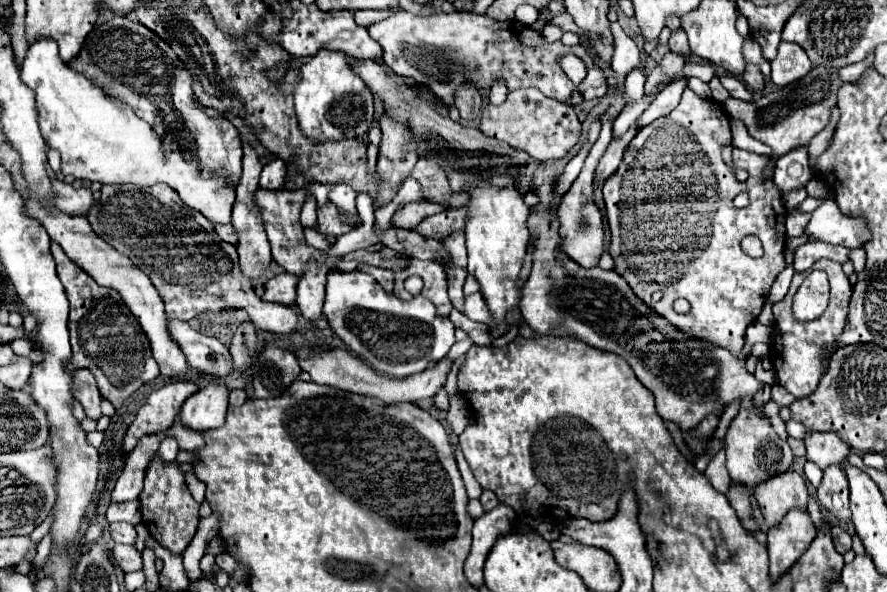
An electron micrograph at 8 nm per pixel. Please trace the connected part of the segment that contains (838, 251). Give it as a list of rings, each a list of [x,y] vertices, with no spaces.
[[[813,240],[813,242],[807,242],[797,248],[793,266],[795,266],[795,272],[809,270],[819,258],[831,258],[831,260],[843,264],[845,260],[849,260],[847,254],[849,254],[849,250],[845,246],[833,246],[833,244]]]

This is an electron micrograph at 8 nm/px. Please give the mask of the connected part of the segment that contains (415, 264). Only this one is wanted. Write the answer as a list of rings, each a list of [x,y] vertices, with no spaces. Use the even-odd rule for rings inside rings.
[[[409,258],[407,266],[399,272],[395,272],[395,290],[393,294],[401,300],[409,300],[411,294],[403,288],[405,278],[409,276],[421,276],[425,286],[421,290],[421,296],[429,298],[435,306],[437,306],[437,314],[441,314],[441,318],[447,318],[453,304],[447,296],[447,272],[445,272],[445,264],[439,260],[417,260],[417,258]]]

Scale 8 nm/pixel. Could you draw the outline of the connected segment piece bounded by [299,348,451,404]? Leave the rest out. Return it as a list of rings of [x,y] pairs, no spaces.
[[[329,350],[329,354],[317,356],[317,358],[305,358],[299,360],[299,366],[303,370],[307,370],[311,374],[311,380],[317,384],[327,384],[327,386],[335,386],[347,392],[355,392],[355,394],[363,394],[363,396],[377,396],[389,404],[395,402],[417,402],[421,398],[433,398],[435,392],[445,384],[445,378],[451,370],[451,362],[447,358],[443,358],[441,362],[437,362],[435,368],[431,370],[423,370],[421,374],[413,374],[405,380],[393,380],[387,376],[377,374],[373,368],[369,368],[361,358],[355,358],[353,354],[345,352],[345,350]]]

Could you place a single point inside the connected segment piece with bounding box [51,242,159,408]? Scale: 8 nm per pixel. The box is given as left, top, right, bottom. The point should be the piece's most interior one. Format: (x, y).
(105, 337)

